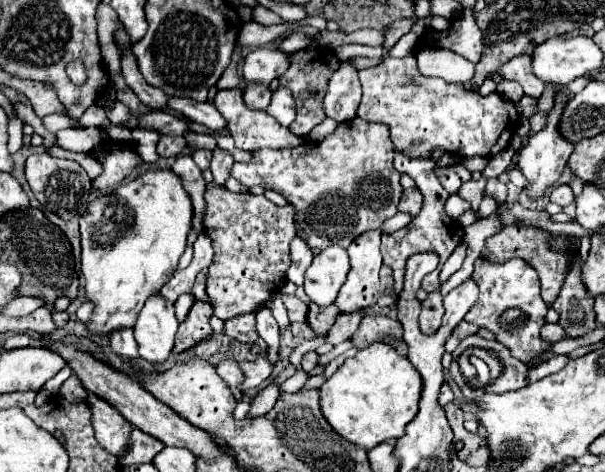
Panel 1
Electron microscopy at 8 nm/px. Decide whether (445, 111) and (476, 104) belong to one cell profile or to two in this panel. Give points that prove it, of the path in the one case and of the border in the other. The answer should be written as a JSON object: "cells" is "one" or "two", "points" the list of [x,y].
{"cells":"one","points":[[460,104]]}

